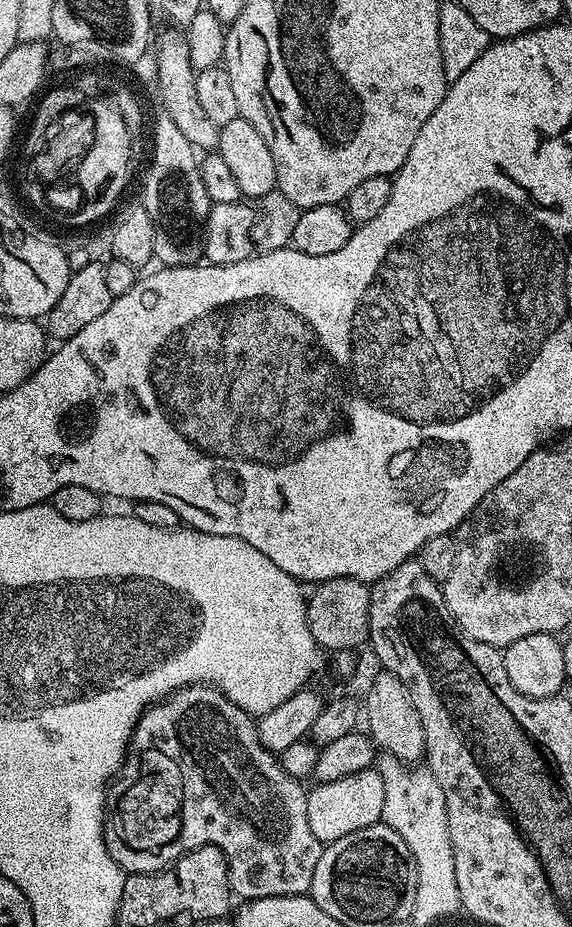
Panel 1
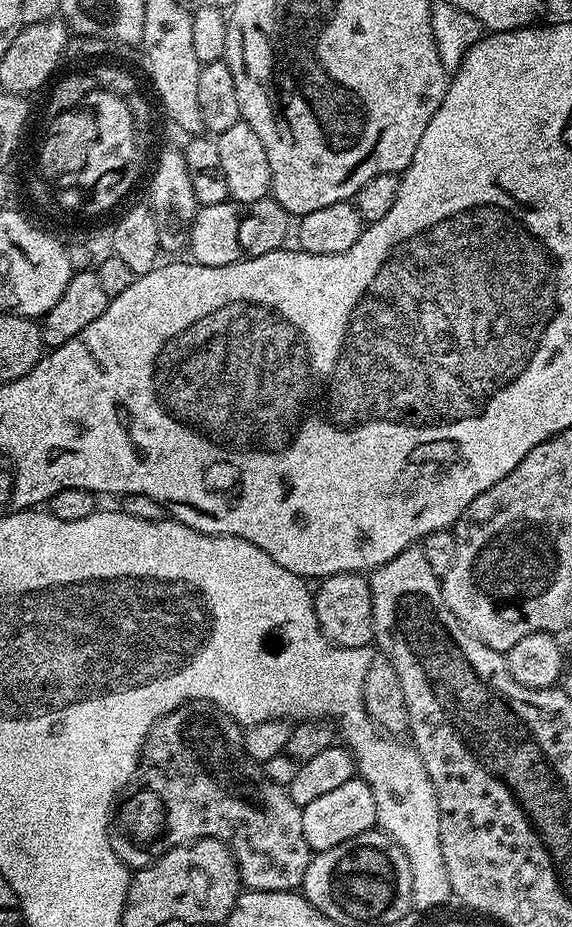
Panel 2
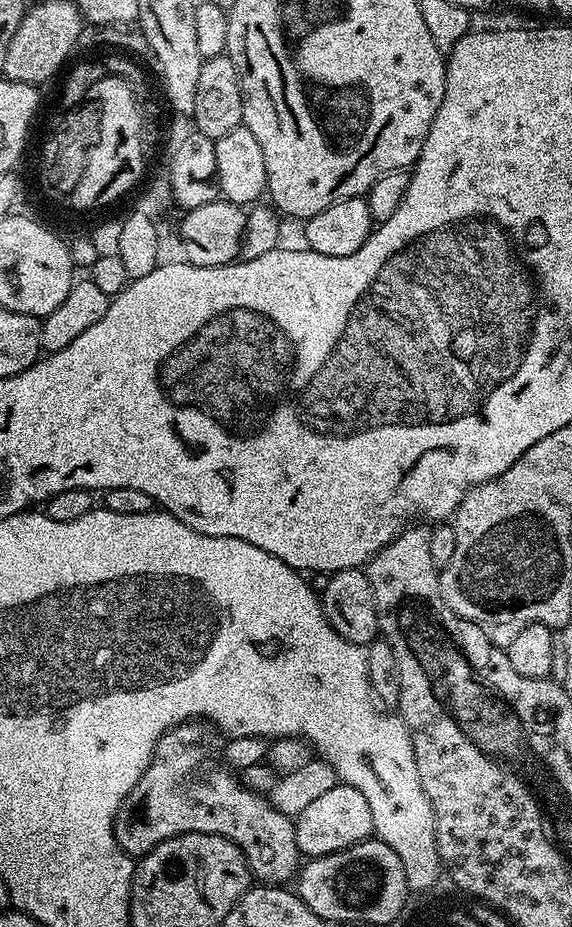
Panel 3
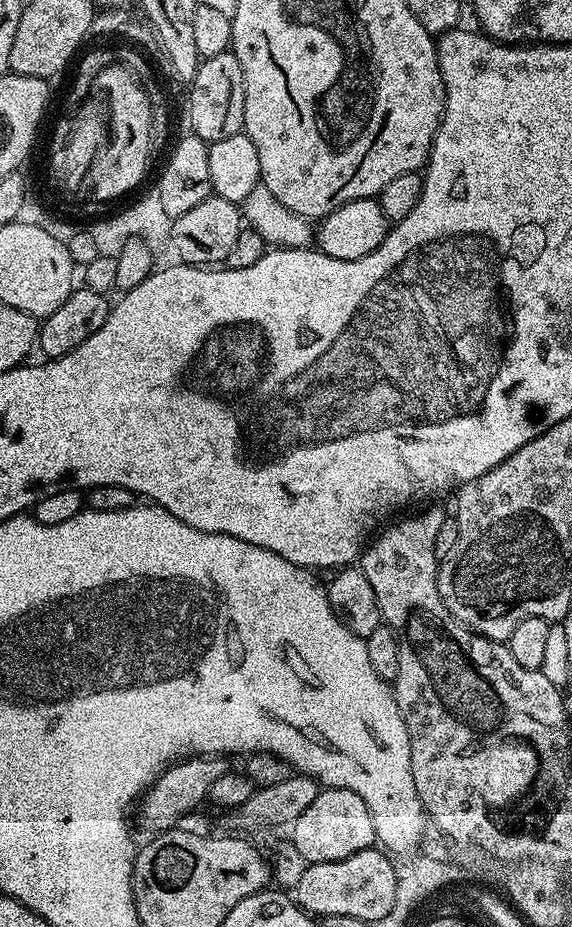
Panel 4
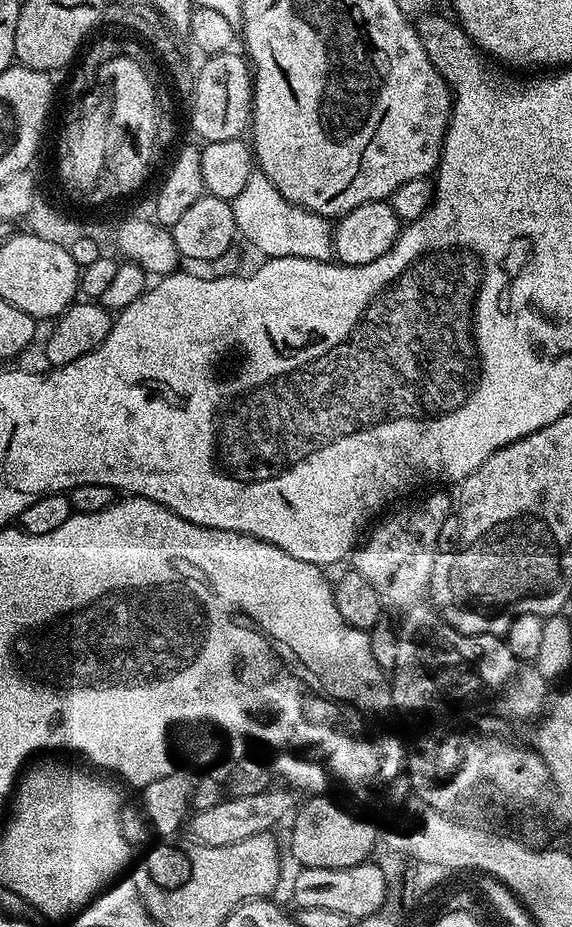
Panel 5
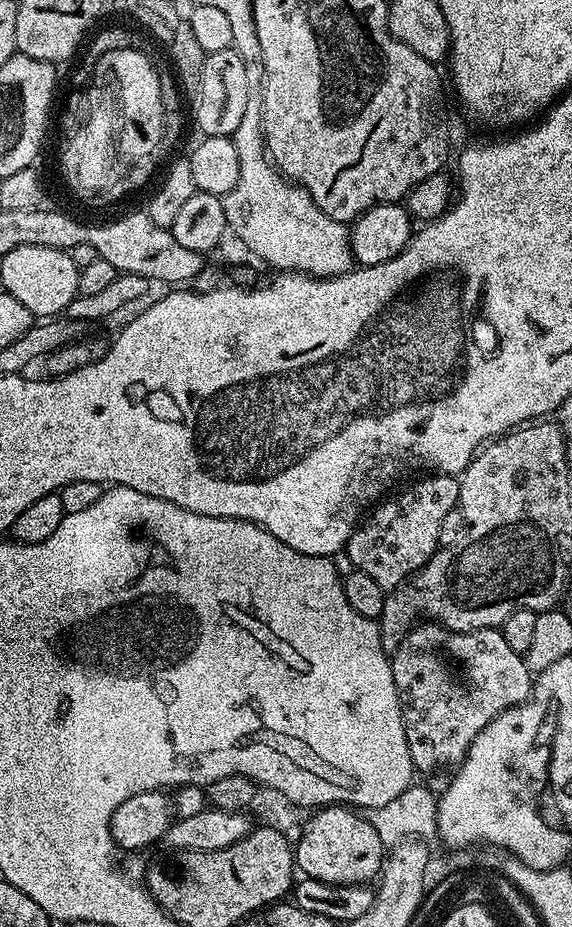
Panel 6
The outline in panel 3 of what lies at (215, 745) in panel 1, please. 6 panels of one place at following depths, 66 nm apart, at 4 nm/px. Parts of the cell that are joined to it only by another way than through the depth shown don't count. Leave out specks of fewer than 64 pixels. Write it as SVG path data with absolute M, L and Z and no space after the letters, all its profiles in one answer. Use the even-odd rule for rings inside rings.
M185 722L162 734L150 766L116 811L112 833L120 849L139 858L155 844L175 836L205 832L237 844L257 881L268 886L287 885L287 880L291 876L293 879L302 867L293 817L279 812L267 795L247 789L227 767L208 772L208 748L200 741L204 732L198 725Z

